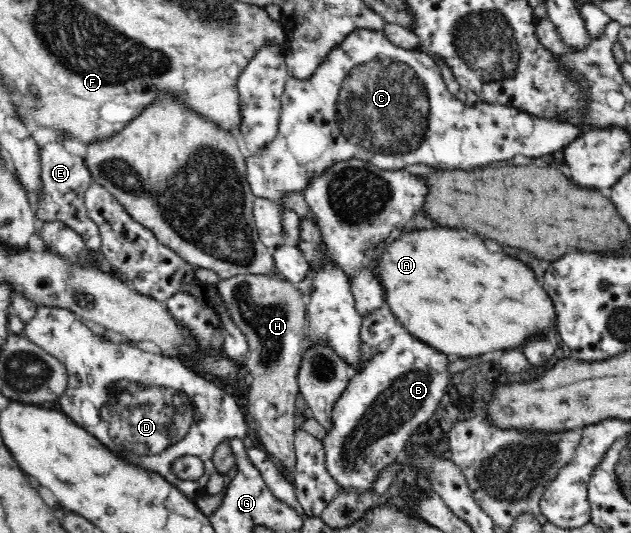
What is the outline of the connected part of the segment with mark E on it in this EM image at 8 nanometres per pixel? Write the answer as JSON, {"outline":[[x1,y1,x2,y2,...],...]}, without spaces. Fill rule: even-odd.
{"outline":[[50,141,38,148,38,157,40,157,40,190,36,192,38,198,34,209,38,222,60,221,82,237,88,250,99,250,101,248,99,226,88,216,84,202,85,192,93,182,88,167,84,165,84,159,68,152,57,141]]}

